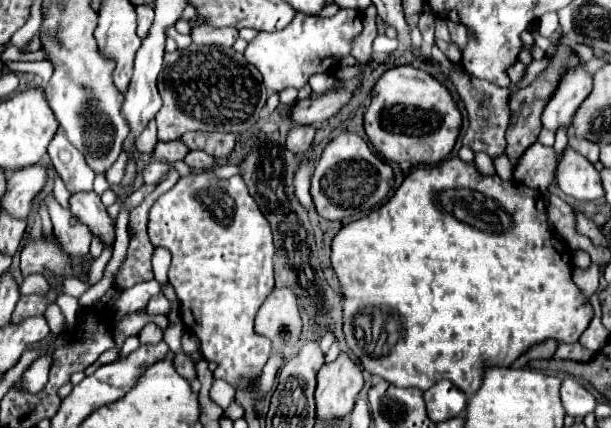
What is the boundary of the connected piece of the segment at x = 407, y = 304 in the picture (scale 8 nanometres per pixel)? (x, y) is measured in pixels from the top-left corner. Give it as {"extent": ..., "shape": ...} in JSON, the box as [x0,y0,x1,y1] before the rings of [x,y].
{"extent":[332,156,592,396],"shape":[[[458,156],[412,170],[386,204],[360,220],[342,226],[332,240],[332,268],[340,280],[340,288],[344,294],[342,310],[348,348],[356,354],[364,370],[404,388],[414,386],[420,390],[428,390],[432,388],[432,384],[448,378],[456,388],[460,388],[468,396],[474,396],[482,384],[486,368],[510,366],[532,344],[548,338],[554,338],[558,342],[576,342],[592,320],[590,302],[584,302],[582,292],[572,282],[572,262],[566,258],[566,244],[556,238],[548,226],[544,196],[520,182],[502,180],[498,174],[484,176],[478,172],[474,162],[464,162]]]}

